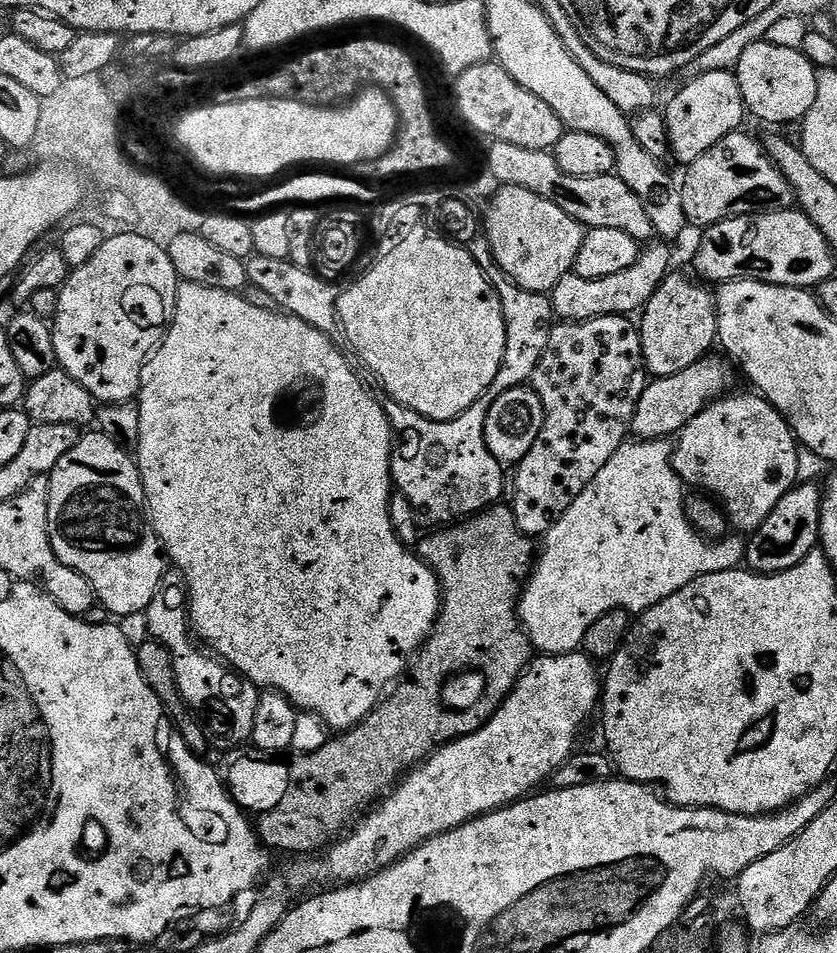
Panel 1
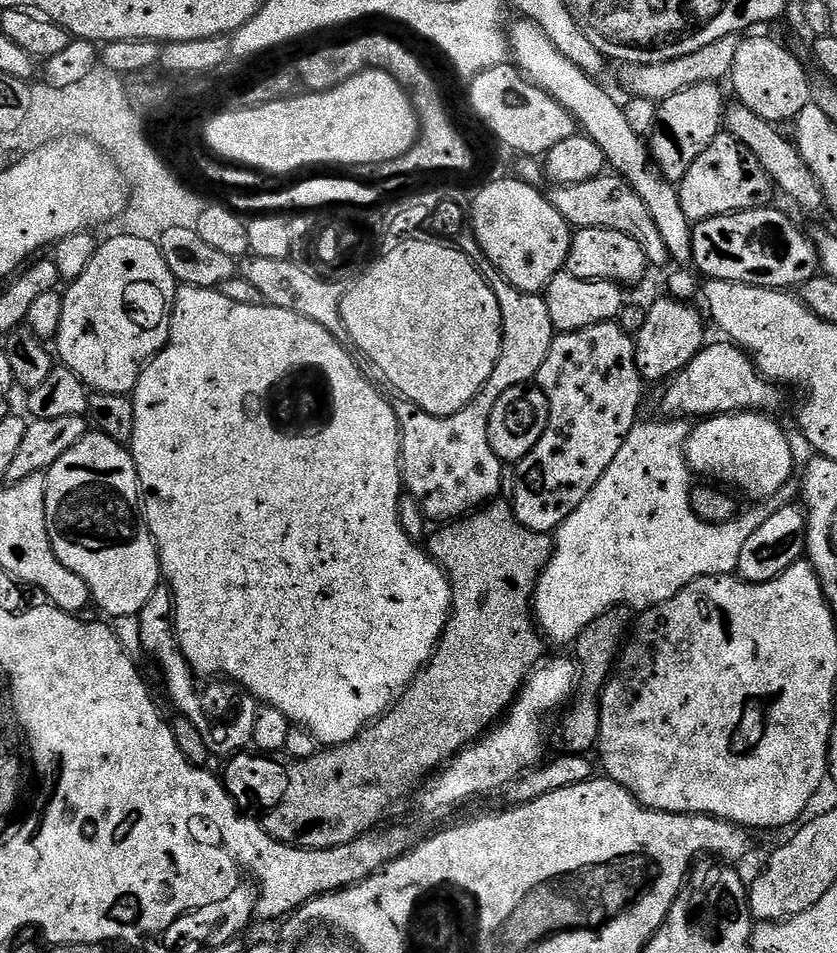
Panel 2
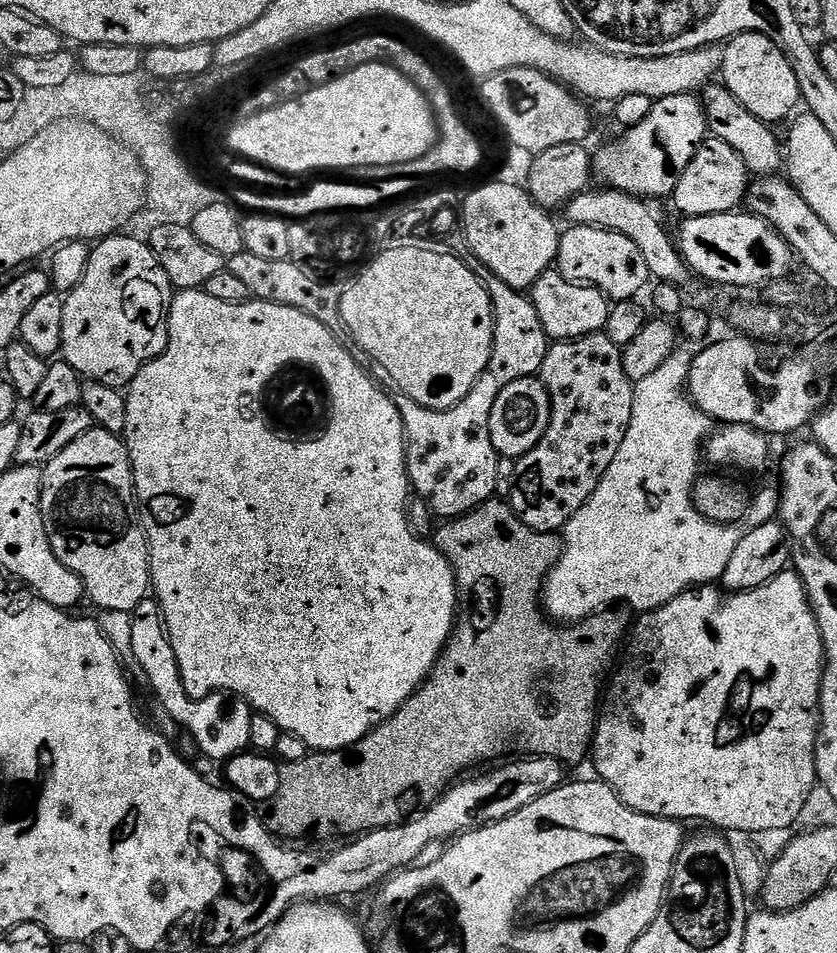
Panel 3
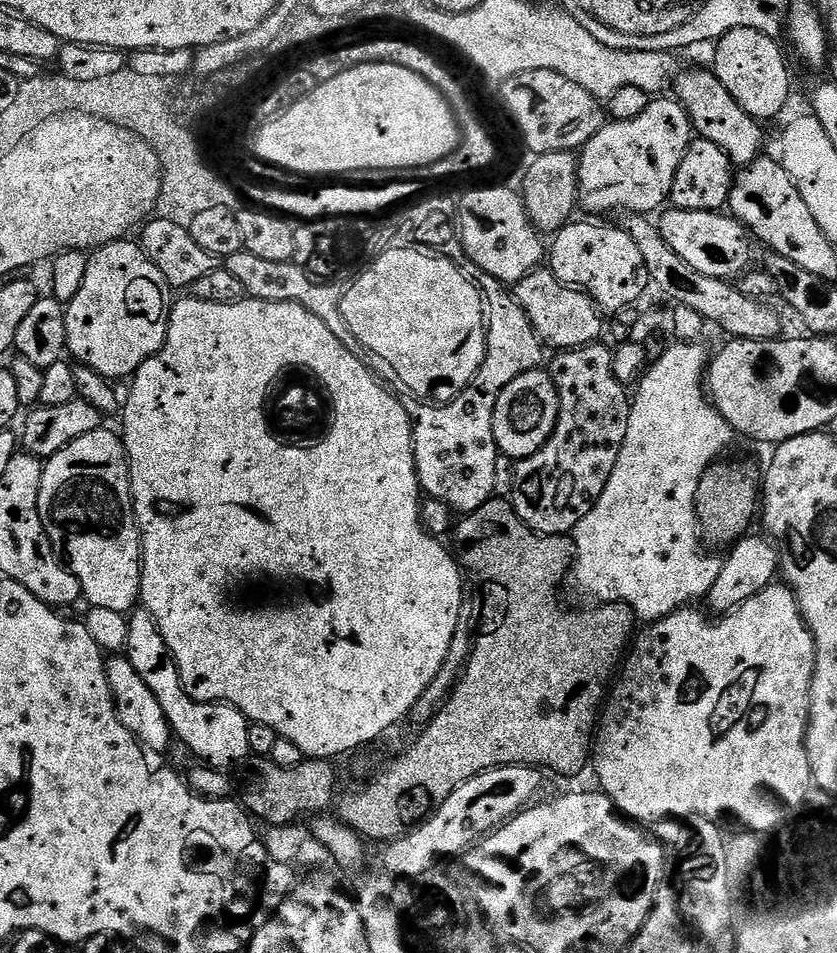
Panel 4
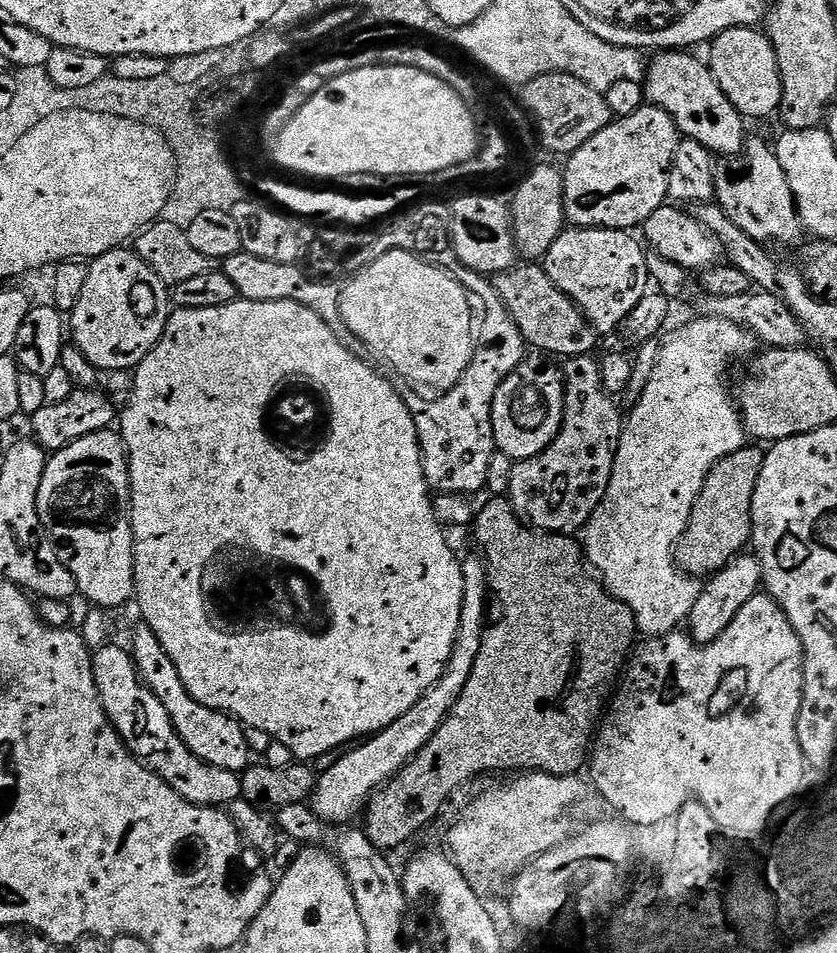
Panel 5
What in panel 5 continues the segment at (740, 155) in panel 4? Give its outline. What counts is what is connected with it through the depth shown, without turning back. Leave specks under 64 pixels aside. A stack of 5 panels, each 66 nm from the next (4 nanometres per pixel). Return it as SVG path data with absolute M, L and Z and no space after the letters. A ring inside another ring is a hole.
M660 50L656 57L648 60L648 70L644 74L643 86L647 103L654 108L666 110L676 123L681 137L702 142L717 157L735 158L744 150L745 117L722 94L722 86L714 78L712 69L688 50Z

